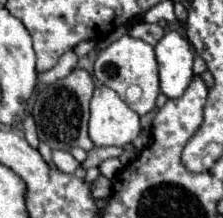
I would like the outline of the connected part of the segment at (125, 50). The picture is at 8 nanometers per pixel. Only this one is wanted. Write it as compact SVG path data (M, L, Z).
M122 36L116 42L112 42L110 46L106 46L104 50L100 50L96 62L94 62L94 76L100 84L116 90L120 94L120 98L126 98L126 88L128 86L138 86L142 90L140 98L136 102L130 102L130 108L134 112L138 112L140 116L148 114L154 104L156 104L156 96L160 94L160 86L158 86L158 63L154 56L154 48L138 38L132 36Z

